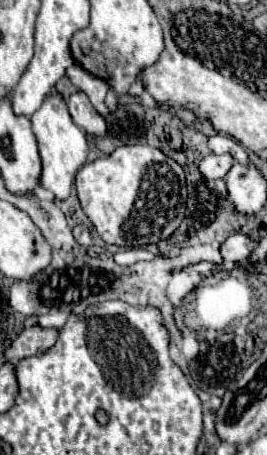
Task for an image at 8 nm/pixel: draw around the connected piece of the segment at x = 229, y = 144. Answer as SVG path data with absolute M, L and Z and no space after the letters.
M216 133L216 135L208 137L208 147L210 147L212 153L232 153L232 157L236 161L248 161L248 155L246 155L244 147L238 141L234 141L232 137Z

